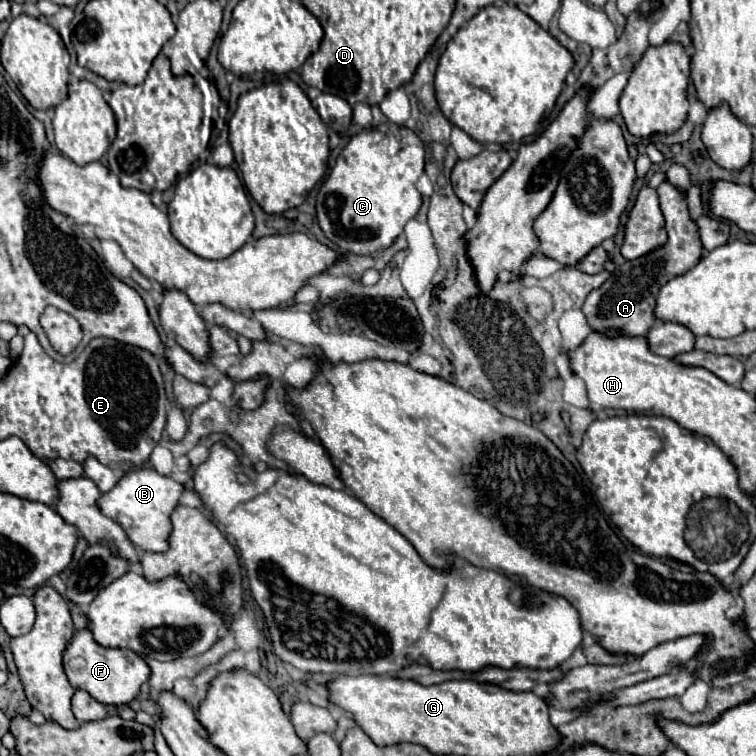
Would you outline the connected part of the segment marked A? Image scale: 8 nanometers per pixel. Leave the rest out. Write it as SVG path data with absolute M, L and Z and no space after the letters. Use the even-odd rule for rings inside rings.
M664 181L658 187L658 197L660 197L660 207L666 219L666 231L668 231L668 243L644 257L638 257L632 261L630 271L620 269L616 271L602 287L594 289L584 305L582 313L586 315L588 325L592 331L608 335L614 331L616 335L626 335L626 337L644 337L648 329L656 323L656 295L662 285L666 285L670 279L684 275L688 269L692 269L700 257L702 257L702 243L700 235L696 231L696 223L688 215L686 207L686 197L678 193L674 185ZM632 275L632 279L630 279Z

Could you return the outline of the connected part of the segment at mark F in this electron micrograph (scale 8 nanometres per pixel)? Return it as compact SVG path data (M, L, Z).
M88 629L74 633L68 649L64 651L64 669L74 689L82 689L102 705L114 707L130 703L150 677L150 669L140 655L132 653L130 649L106 649L102 645L96 645Z

